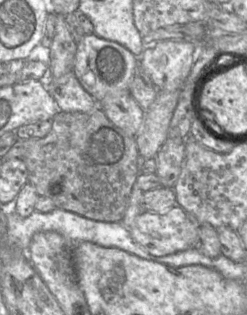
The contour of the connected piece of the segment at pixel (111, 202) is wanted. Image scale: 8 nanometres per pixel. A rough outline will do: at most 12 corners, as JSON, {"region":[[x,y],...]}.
{"region":[[100,107],[59,111],[18,140],[28,182],[58,209],[121,222],[136,137]]}

